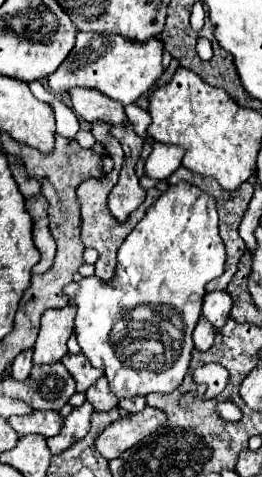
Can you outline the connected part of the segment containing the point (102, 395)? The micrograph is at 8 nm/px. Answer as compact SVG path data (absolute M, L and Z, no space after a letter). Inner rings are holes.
M104 376L100 380L96 380L88 390L86 390L86 398L88 402L94 406L94 410L98 412L106 412L114 406L118 406L118 398L112 396L110 388L108 388L108 382L104 380Z

